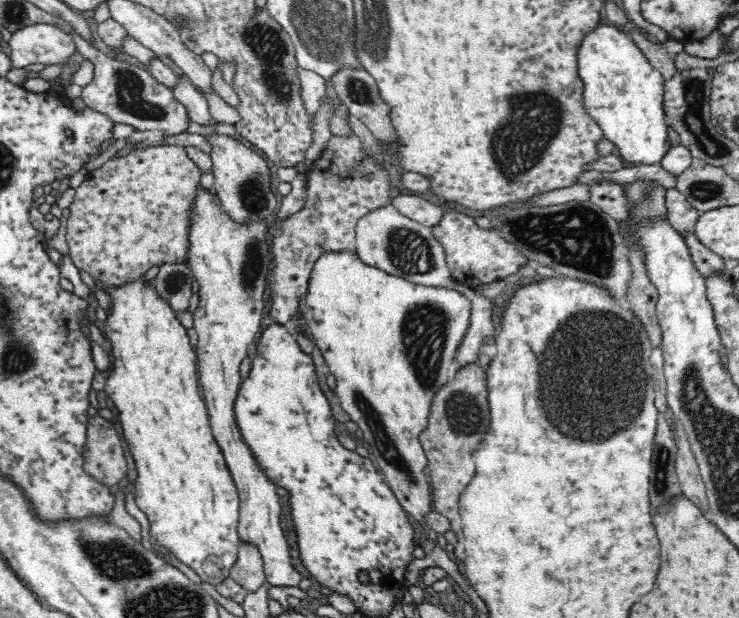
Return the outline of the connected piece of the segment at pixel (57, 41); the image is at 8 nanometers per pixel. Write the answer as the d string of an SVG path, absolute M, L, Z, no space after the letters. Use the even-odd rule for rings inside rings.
M36 22L12 32L8 46L14 68L29 64L66 64L77 51L72 36L64 28L45 22Z

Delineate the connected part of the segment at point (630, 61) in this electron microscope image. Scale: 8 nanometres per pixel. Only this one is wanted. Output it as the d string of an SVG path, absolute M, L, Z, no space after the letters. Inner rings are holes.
M598 25L580 43L578 72L583 80L586 112L614 143L619 156L635 165L660 164L672 146L665 119L665 79L645 57L629 32L615 25Z

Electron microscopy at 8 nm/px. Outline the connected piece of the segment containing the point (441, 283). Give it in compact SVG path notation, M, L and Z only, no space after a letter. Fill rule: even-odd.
M392 205L372 210L356 226L355 251L364 265L374 266L387 274L424 286L454 289L458 284L448 267L446 251L430 230L404 216Z

